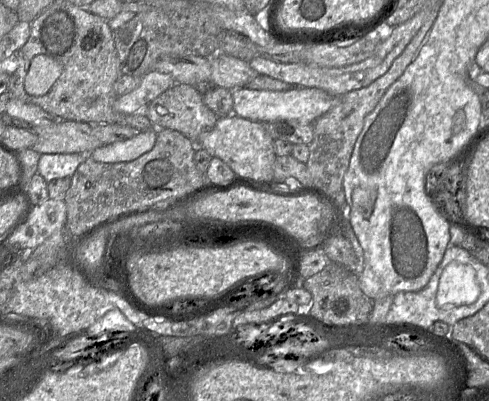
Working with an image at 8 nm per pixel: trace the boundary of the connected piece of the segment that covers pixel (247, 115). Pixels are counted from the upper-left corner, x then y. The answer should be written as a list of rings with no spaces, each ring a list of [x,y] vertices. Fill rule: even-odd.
[[[292,86],[284,91],[256,90],[242,87],[231,90],[234,101],[233,114],[251,121],[267,123],[280,120],[296,120],[313,124],[335,105],[335,97],[326,91],[313,88]]]

